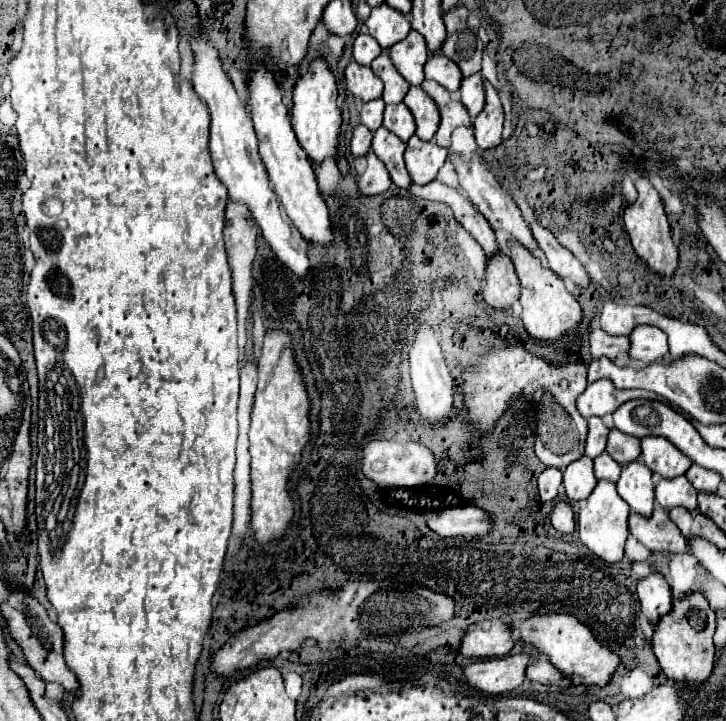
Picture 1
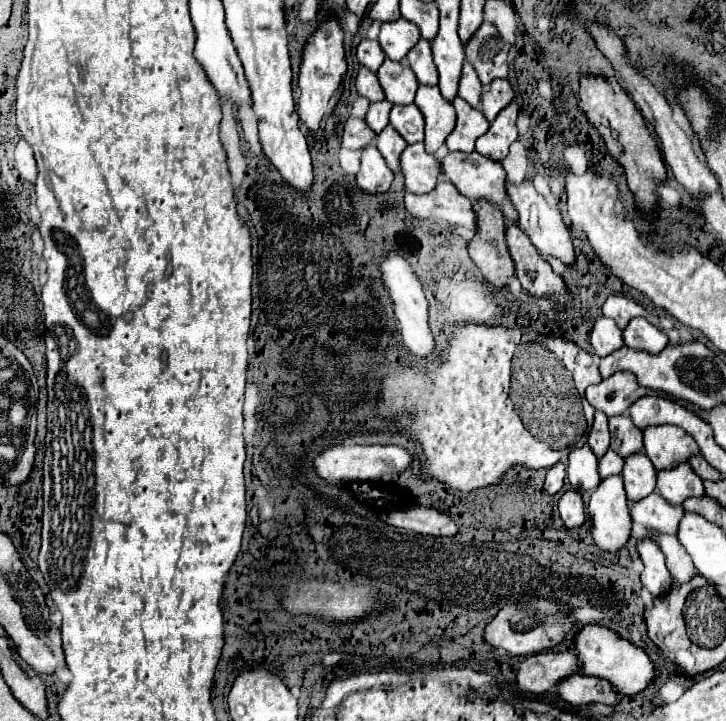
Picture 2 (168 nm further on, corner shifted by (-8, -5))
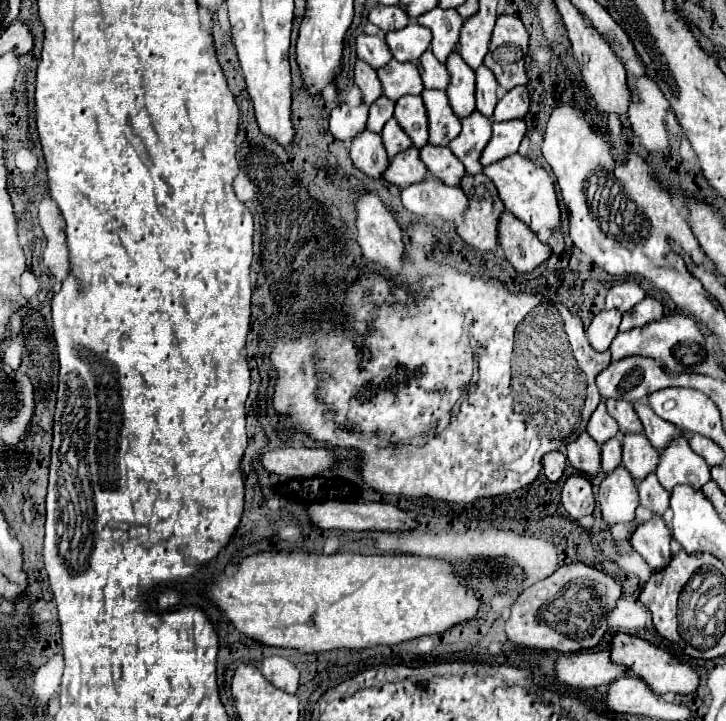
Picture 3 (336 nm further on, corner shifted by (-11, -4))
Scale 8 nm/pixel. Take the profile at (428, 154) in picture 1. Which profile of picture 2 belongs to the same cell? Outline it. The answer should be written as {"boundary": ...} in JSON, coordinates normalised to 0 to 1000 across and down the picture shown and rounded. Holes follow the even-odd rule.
{"boundary":[[[583,198],[561,201],[550,221],[550,234],[558,251],[558,262],[566,268],[591,268],[602,257],[607,232],[599,215],[591,215]]]}

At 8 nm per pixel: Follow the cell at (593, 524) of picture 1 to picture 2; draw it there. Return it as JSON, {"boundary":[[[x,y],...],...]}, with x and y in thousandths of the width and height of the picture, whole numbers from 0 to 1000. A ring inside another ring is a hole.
{"boundary":[[[855,659],[836,662],[825,670],[811,695],[811,714],[817,723],[814,742],[825,761],[853,764],[861,759],[869,739],[869,714]]]}

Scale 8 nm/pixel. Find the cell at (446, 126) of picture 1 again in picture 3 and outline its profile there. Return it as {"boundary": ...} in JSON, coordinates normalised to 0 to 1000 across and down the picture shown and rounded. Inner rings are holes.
{"boundary":[[[653,153],[647,161],[636,164],[636,180],[634,186],[617,200],[623,214],[639,227],[645,241],[661,241],[664,227],[661,227],[661,214],[667,202],[672,200],[678,186],[678,169],[658,153]]]}

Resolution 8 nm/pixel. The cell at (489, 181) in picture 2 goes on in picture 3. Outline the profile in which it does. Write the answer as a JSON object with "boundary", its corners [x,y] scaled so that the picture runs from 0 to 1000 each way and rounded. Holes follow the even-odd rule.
{"boundary":[[[587,200],[579,208],[579,219],[598,247],[606,247],[617,258],[634,258],[642,239],[631,219],[620,211],[620,205]]]}

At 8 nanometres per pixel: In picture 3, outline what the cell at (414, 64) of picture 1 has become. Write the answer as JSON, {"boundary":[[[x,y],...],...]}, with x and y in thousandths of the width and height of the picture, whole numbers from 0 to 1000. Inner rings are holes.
{"boundary":[[[587,69],[579,78],[576,97],[581,103],[584,122],[606,122],[606,125],[612,125],[617,119],[617,114],[620,114],[614,92],[606,83],[601,83],[601,78],[592,69]]]}

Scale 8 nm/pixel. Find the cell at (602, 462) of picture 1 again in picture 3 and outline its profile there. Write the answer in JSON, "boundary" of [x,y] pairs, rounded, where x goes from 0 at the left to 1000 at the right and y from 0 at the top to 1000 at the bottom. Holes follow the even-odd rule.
{"boundary":[[[851,607],[837,610],[826,624],[829,624],[829,655],[832,657],[840,657],[857,644],[857,621],[854,621]]]}

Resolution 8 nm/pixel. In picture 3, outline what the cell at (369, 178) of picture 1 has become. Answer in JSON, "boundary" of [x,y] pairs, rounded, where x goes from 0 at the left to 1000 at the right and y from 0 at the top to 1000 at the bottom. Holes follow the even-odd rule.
{"boundary":[[[501,180],[499,186],[493,186],[493,191],[485,194],[482,219],[496,239],[501,239],[515,250],[529,247],[529,239],[534,236],[534,225],[537,225],[526,202],[523,186],[515,186],[510,180]]]}

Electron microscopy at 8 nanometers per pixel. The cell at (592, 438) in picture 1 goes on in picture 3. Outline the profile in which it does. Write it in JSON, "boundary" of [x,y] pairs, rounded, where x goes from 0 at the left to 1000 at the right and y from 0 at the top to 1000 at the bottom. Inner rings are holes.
{"boundary":[[[826,558],[824,566],[818,569],[807,599],[821,610],[824,619],[829,619],[832,613],[837,613],[840,607],[846,607],[851,602],[848,583],[835,571],[835,560],[832,558]]]}

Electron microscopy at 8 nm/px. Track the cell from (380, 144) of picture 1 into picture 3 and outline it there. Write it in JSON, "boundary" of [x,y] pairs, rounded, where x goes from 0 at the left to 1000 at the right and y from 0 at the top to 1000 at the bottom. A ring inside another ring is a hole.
{"boundary":[[[543,164],[526,178],[523,189],[526,189],[529,205],[532,205],[537,219],[543,219],[548,211],[554,211],[554,208],[567,202],[567,194],[556,186],[556,180],[551,180],[551,175],[548,175],[548,169]]]}

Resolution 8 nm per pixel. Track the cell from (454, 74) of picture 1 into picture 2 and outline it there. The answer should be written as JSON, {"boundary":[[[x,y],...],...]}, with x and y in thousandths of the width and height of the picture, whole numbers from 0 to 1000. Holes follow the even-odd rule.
{"boundary":[[[640,87],[635,115],[632,115],[632,135],[638,135],[649,148],[660,148],[663,132],[665,132],[665,118],[657,110],[657,101],[652,98],[652,90]]]}

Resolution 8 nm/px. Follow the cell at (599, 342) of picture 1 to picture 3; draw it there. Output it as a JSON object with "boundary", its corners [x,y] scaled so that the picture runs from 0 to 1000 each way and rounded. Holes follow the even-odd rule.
{"boundary":[[[829,430],[826,436],[818,438],[815,449],[807,458],[807,466],[813,472],[813,480],[821,488],[835,488],[843,477],[843,472],[851,463],[857,436],[851,430]]]}

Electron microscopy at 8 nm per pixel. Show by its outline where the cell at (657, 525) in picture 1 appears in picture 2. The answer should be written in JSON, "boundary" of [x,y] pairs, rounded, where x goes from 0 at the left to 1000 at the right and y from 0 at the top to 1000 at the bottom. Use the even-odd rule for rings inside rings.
{"boundary":[[[899,681],[888,692],[869,698],[869,717],[875,725],[888,728],[894,736],[933,742],[933,731],[941,717],[941,703],[919,698],[905,681]]]}

